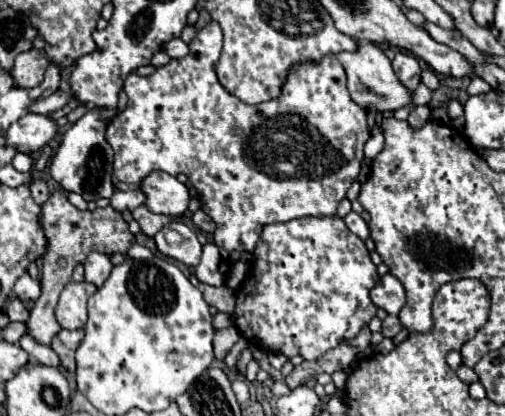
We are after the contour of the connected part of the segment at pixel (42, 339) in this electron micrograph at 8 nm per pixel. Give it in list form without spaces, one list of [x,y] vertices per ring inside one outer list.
[[[60,190],[52,192],[50,198],[46,200],[46,204],[42,206],[42,228],[46,234],[46,252],[42,256],[42,296],[36,300],[34,310],[30,312],[28,318],[28,334],[40,342],[40,344],[50,344],[50,340],[60,332],[60,324],[56,322],[56,302],[60,292],[64,290],[64,286],[68,286],[68,282],[72,280],[72,270],[76,264],[82,264],[84,258],[96,250],[102,254],[112,256],[114,252],[120,252],[126,256],[128,248],[136,242],[134,236],[128,232],[128,222],[122,218],[122,214],[118,210],[114,210],[112,206],[106,208],[96,208],[96,210],[78,210],[76,206],[72,206],[66,198],[66,194],[62,194]]]

